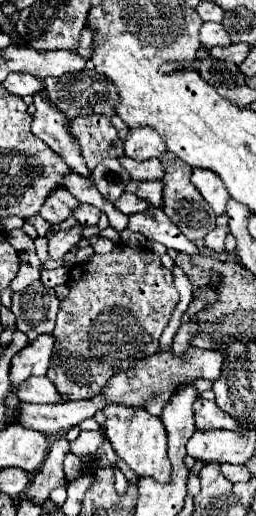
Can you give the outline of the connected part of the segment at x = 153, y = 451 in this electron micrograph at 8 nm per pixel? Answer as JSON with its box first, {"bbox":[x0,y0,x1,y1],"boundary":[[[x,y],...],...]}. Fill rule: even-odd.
{"bbox":[103,404,171,482],"boundary":[[[113,404],[103,410],[107,414],[105,432],[109,436],[109,442],[113,444],[119,458],[127,462],[127,466],[139,476],[151,476],[157,482],[169,482],[171,480],[171,462],[167,458],[167,436],[165,428],[159,418],[145,414],[143,408],[129,408],[123,404]]]}

